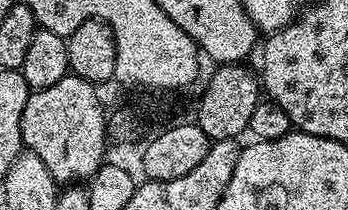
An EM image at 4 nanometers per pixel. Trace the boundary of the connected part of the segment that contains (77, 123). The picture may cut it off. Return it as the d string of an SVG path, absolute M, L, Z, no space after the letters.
M67 74L56 82L56 86L48 86L39 92L31 91L24 106L24 114L20 118L22 143L44 162L44 166L48 166L48 174L52 174L59 185L89 181L104 162L105 156L102 155L108 145L108 112L102 109L97 90L84 78Z

